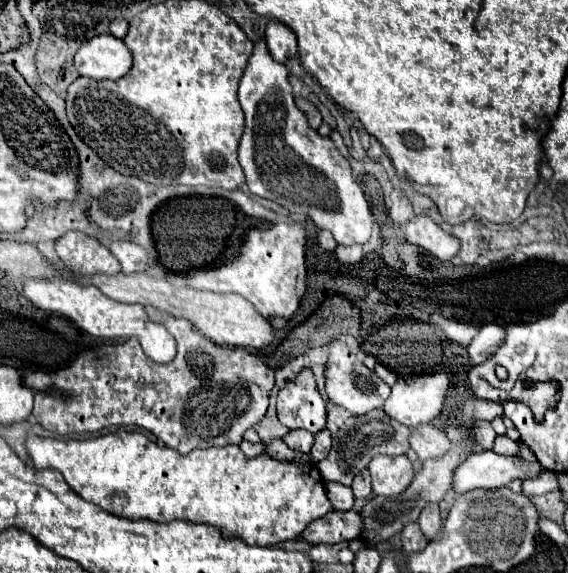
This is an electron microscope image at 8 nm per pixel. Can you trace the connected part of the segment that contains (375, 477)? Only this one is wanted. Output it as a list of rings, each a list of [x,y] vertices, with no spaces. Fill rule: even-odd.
[[[376,456],[370,462],[368,470],[372,476],[372,490],[380,496],[398,496],[410,486],[414,478],[412,462],[408,456]]]

